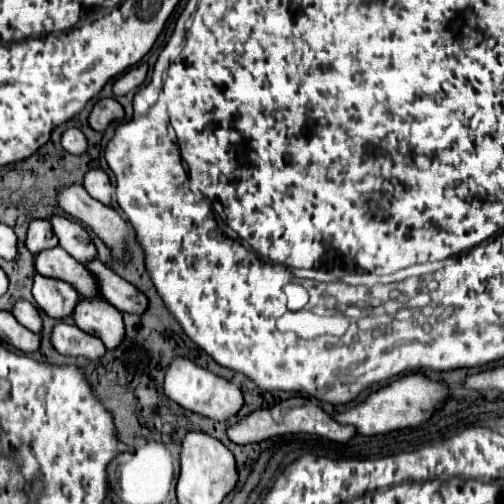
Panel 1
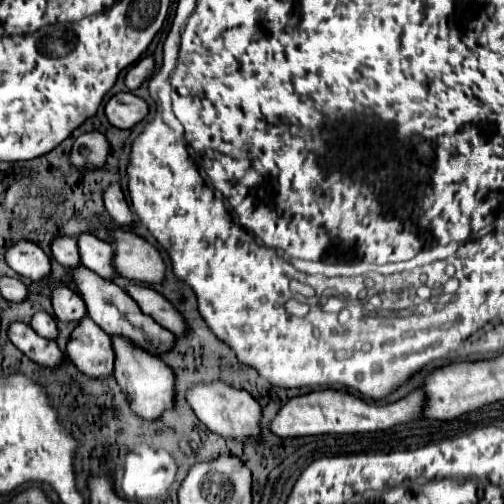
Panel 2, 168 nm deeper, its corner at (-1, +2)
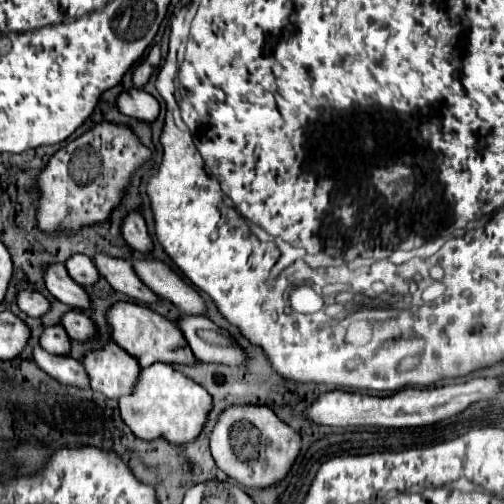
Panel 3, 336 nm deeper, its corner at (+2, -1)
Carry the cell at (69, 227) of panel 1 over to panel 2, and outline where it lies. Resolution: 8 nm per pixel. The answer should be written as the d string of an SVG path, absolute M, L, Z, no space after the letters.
M82 235L78 239L78 247L80 247L82 265L86 265L90 271L104 275L104 279L114 279L118 275L112 265L114 247L110 243L100 241L94 235Z

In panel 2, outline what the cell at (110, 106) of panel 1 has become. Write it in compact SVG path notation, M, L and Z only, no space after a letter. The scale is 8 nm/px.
M130 91L116 93L106 103L106 117L118 129L132 129L146 115L148 115L148 103Z

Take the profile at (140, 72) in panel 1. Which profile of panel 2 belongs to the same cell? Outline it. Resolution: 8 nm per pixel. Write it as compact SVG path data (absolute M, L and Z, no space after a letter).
M152 55L140 59L140 61L126 73L126 87L128 87L130 91L138 89L138 87L142 85L142 81L152 73L152 69L154 69L154 57L152 57Z

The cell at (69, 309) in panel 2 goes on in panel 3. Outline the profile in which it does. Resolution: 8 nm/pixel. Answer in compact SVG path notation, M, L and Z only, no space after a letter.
M79 310L65 312L63 318L61 318L61 326L75 340L85 340L85 338L89 338L95 332L95 326L89 320L89 316L83 314L83 312L79 312Z

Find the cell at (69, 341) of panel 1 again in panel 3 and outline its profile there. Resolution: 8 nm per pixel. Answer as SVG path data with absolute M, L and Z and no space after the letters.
M107 340L107 342L101 344L101 348L87 352L87 354L83 356L81 364L83 364L83 368L85 368L87 376L89 376L89 386L91 386L93 390L105 394L107 398L119 398L119 396L127 394L127 392L131 390L137 374L139 374L137 370L141 370L139 364L137 364L137 360L131 358L131 356L129 356L125 350L121 350L119 346L115 346L113 340Z

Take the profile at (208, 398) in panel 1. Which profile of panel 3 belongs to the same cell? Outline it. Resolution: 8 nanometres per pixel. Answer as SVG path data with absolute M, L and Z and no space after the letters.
M229 406L219 414L211 432L211 454L217 466L229 478L253 488L265 488L281 480L297 458L299 448L301 436L283 424L267 406Z

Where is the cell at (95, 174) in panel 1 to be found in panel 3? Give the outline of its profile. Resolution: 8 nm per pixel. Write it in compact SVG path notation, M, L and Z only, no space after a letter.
M129 212L123 222L121 222L121 234L125 238L125 242L139 250L139 252L149 252L151 250L151 238L147 234L147 226L145 220L139 212Z

